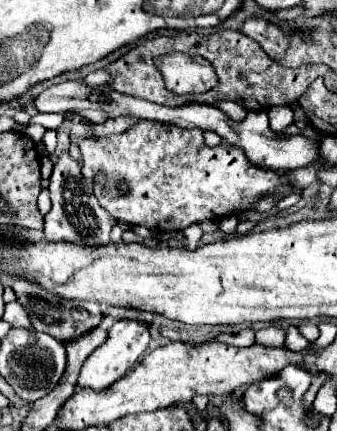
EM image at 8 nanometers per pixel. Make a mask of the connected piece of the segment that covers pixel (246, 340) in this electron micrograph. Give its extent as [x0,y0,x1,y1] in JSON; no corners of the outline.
[215,329,255,348]

